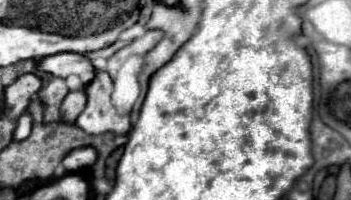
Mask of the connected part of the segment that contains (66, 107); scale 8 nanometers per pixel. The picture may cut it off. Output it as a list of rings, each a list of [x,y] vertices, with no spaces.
[[[71,91],[65,97],[63,105],[61,105],[61,117],[63,117],[63,121],[65,123],[75,123],[75,119],[83,111],[85,103],[87,103],[87,97],[83,95],[83,91]]]

